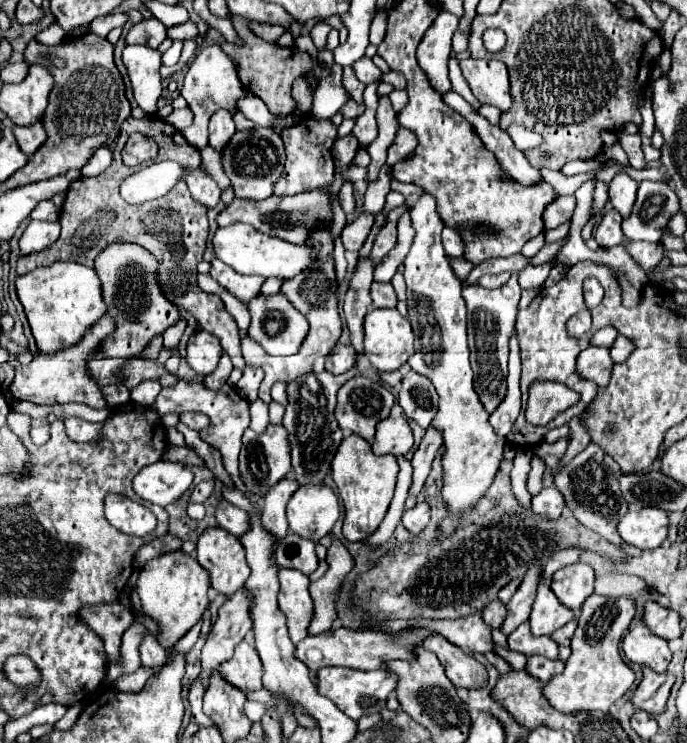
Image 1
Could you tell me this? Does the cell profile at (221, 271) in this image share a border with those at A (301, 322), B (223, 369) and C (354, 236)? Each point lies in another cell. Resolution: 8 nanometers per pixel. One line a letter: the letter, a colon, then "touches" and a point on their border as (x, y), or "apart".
A: touches (252, 298)
B: apart
C: apart

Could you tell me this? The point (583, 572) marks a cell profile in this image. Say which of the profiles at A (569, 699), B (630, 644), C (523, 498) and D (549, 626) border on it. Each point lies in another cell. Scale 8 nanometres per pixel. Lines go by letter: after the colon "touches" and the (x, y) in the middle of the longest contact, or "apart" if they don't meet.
A: touches (586, 599)
B: apart
C: apart
D: touches (558, 598)

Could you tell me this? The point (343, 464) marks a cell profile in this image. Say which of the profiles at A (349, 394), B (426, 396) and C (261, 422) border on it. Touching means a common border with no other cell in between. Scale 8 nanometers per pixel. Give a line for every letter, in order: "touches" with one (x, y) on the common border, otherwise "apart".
A: touches (358, 435)
B: apart
C: apart

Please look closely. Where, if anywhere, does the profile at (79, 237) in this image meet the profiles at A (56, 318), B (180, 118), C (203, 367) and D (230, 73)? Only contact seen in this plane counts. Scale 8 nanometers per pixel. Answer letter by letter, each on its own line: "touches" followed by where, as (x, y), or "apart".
A: touches (57, 261)
B: touches (172, 125)
C: touches (215, 336)
D: touches (188, 142)

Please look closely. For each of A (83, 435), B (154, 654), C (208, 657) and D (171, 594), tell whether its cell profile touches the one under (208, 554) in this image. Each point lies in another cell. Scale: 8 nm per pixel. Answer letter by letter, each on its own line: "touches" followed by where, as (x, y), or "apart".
A: apart
B: apart
C: touches (236, 591)
D: touches (204, 569)

